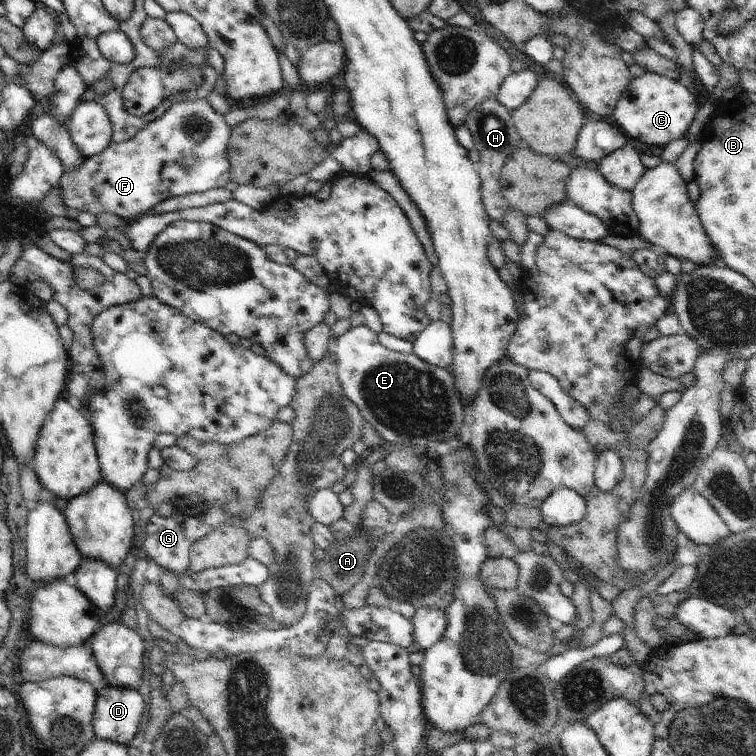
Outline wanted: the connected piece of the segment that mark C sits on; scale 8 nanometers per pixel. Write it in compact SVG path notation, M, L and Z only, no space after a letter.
M645 73L632 79L611 116L614 116L614 124L626 136L664 148L686 136L700 107L697 96L680 81L656 73Z

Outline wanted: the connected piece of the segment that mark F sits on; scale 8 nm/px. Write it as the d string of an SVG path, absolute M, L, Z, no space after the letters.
M188 99L172 104L161 118L150 122L132 139L120 143L111 140L105 150L86 159L78 169L65 172L58 185L64 204L72 212L67 217L68 223L71 225L76 222L76 213L84 211L95 216L111 212L124 220L132 219L134 216L148 213L169 199L225 187L231 180L228 155L230 136L231 127L225 122L225 116L218 114L206 99Z

